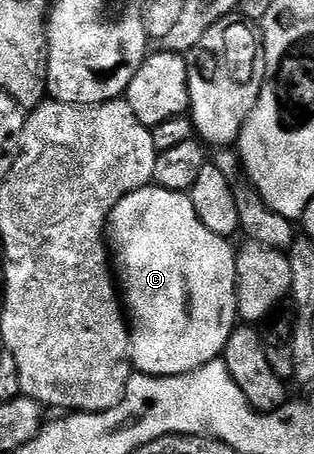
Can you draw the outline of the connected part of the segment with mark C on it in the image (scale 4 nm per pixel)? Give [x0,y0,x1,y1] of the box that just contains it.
[108,185,240,375]

